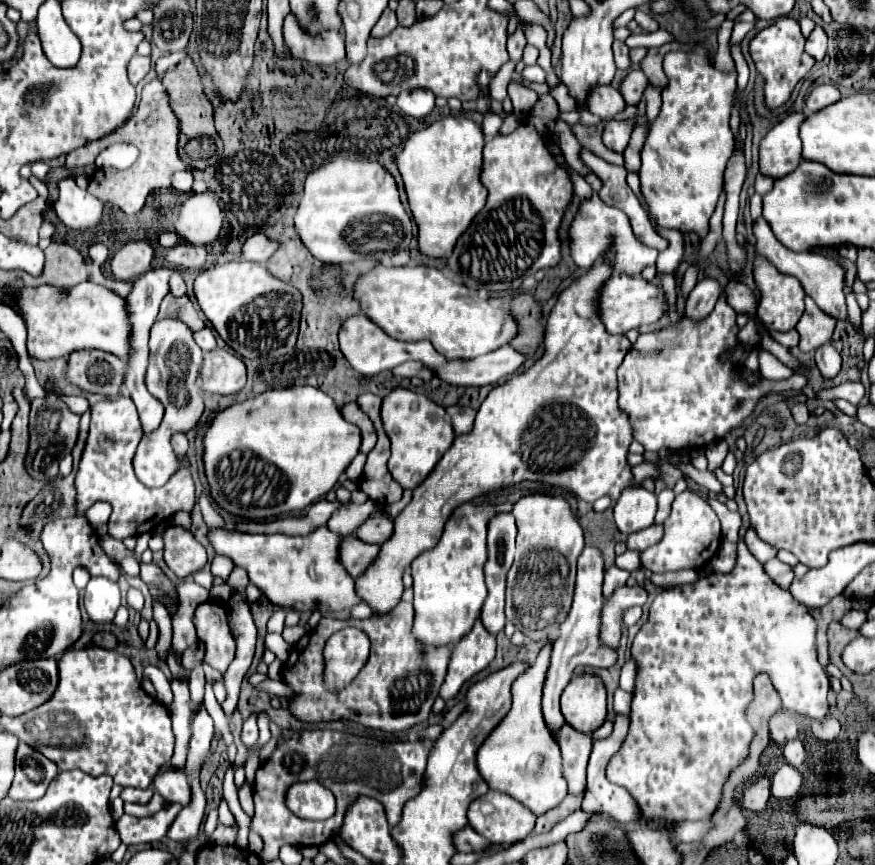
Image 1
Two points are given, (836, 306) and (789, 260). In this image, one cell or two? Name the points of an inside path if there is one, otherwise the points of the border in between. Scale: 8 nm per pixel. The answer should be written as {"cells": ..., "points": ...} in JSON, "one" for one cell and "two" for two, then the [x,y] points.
{"cells":"one","points":[[813,280]]}

